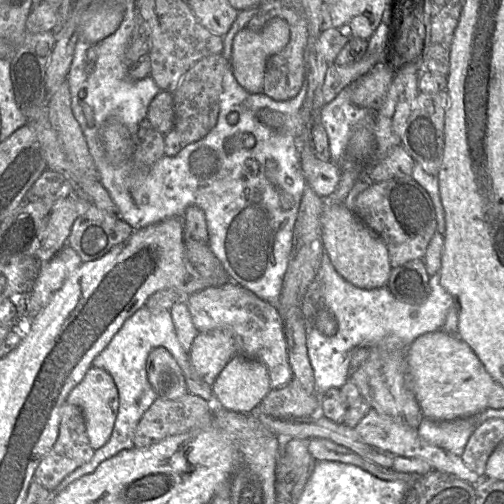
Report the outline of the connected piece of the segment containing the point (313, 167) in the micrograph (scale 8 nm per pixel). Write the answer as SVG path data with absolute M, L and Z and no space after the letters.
M301 145L300 162L307 185L320 198L327 198L335 192L341 177L338 164L320 160L314 149L306 145Z

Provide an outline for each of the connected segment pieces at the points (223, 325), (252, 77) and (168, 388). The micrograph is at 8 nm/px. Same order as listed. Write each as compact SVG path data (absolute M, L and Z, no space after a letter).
M234 282L205 288L184 299L197 330L222 330L229 333L234 339L237 354L256 359L267 367L272 389L281 388L292 381L284 320L275 306Z
M273 18L260 31L243 28L237 32L232 45L231 67L239 84L250 93L263 92L268 59L286 47L290 28L282 18Z
M165 347L150 352L146 367L148 381L158 398L176 400L189 393L181 366Z

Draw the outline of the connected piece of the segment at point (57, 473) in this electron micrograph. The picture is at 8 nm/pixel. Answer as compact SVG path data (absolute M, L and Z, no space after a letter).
M65 402L60 410L58 438L35 470L34 479L48 491L54 491L63 479L75 469L88 463L94 454L86 431L86 424L79 407Z

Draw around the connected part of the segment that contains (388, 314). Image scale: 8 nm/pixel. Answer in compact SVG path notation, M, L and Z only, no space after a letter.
M324 251L317 279L321 285L322 306L337 320L338 331L334 336L326 336L308 323L307 347L318 395L330 388L340 389L345 384L349 378L353 350L370 348L381 344L387 337L395 337L407 351L417 337L443 330L447 313L455 306L451 295L441 286L439 272L436 275L429 278L427 299L420 305L411 305L395 298L387 286L367 290L347 282L338 274Z

